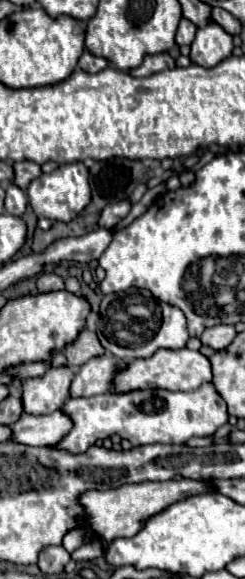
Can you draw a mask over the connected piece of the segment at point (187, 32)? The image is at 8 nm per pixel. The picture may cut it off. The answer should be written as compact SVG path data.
M181 19L179 29L177 29L177 35L175 35L177 45L191 45L195 33L197 33L197 27L193 23L189 23L187 19Z

